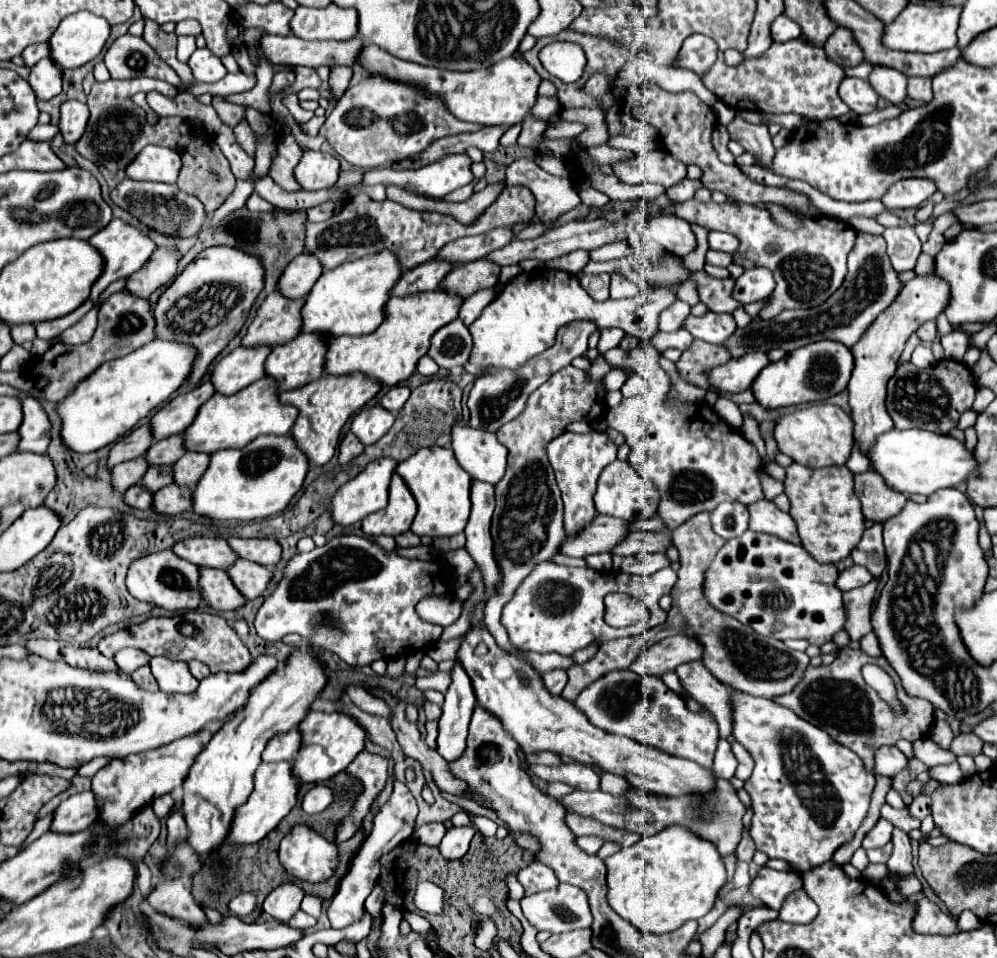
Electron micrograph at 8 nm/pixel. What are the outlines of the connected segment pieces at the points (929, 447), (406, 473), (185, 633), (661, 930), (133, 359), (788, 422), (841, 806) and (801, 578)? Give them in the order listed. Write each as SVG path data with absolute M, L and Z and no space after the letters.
M889 430L879 434L875 444L867 450L867 458L871 462L871 470L877 472L885 484L905 496L911 494L933 494L941 488L955 488L959 482L967 482L971 474L977 470L977 462L971 450L965 448L953 436L927 432L927 430Z
M421 448L419 452L415 452L415 456L409 456L407 460L399 462L397 472L403 476L417 500L417 516L411 526L411 530L417 536L437 538L463 532L463 526L467 524L467 516L471 510L469 488L473 476L459 466L451 448Z
M189 610L185 614L169 616L169 618L147 618L141 624L131 624L125 630L117 630L113 634L105 634L97 648L101 654L113 658L113 654L121 648L137 648L147 652L149 656L165 656L171 660L201 660L205 662L213 674L217 672L243 672L243 668L249 668L253 662L249 650L239 640L235 630L227 624L223 616L209 614L209 612L197 612Z
M669 826L655 836L641 838L637 844L619 850L617 854L603 860L607 866L607 902L609 906L635 928L647 934L669 934L677 930L687 920L703 918L715 904L717 892L725 884L725 866L723 858L715 846L683 826Z
M153 340L135 352L115 358L99 366L87 380L83 380L75 392L61 400L57 412L63 418L63 442L75 452L95 452L129 430L133 430L151 410L159 408L169 396L181 388L191 374L191 364L197 352L191 344L179 344L171 340Z
M827 401L807 403L799 406L799 410L781 416L775 422L773 436L779 450L803 466L841 466L847 462L853 448L853 420L839 406Z
M735 692L733 736L751 752L755 760L755 770L753 776L745 782L745 790L753 800L751 838L755 840L757 850L765 852L769 858L789 862L793 872L799 874L831 860L833 852L849 842L861 826L869 810L871 792L875 788L875 774L867 772L863 760L855 756L855 752L843 744L837 744L831 740L831 736L827 736L827 732L813 728L807 720L801 720L795 716L795 712L775 704L769 698L755 698L743 692Z
M747 530L743 536L725 542L725 546L717 552L711 568L705 572L705 596L715 608L735 616L741 624L753 628L761 636L779 640L803 638L809 644L823 646L835 632L843 630L845 622L841 590L835 586L837 576L839 572L835 564L819 564L813 556L807 554L803 546L779 540L771 534Z

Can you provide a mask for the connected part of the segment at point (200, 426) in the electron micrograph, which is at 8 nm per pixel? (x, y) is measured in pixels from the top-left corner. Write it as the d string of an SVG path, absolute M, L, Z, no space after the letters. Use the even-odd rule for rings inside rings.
M265 376L231 396L215 394L213 398L209 398L201 406L195 422L183 432L187 450L213 454L225 448L243 448L263 434L287 434L293 428L299 410L291 404L283 404L279 400L277 388L279 382L275 378Z

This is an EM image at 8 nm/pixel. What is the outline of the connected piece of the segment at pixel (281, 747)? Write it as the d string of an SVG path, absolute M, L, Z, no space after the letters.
M291 728L291 732L283 732L279 736L273 736L267 742L267 746L263 750L263 762L277 762L277 760L293 762L299 748L301 748L299 728Z

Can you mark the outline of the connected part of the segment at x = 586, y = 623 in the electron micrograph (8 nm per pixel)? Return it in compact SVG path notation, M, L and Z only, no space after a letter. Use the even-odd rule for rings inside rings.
M553 562L537 564L531 574L517 586L513 598L505 604L501 622L509 634L509 642L521 650L535 650L539 654L557 652L563 656L571 656L573 652L587 648L591 644L601 646L603 642L635 636L653 626L665 622L665 612L659 606L661 596L669 594L677 582L677 574L673 568L663 568L649 578L633 576L625 572L597 572L593 568L571 568L559 566ZM609 592L625 592L645 604L651 612L647 622L633 624L629 628L611 628L605 624L605 604L603 598Z

